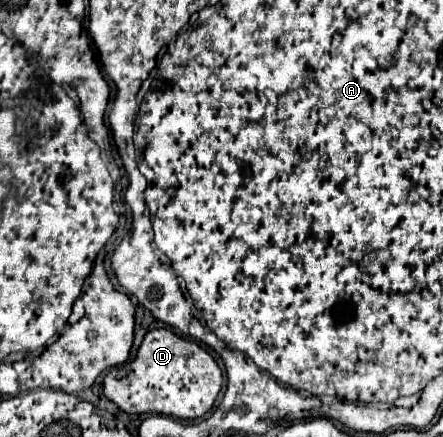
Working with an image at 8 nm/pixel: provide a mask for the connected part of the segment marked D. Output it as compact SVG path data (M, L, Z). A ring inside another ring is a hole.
M153 329L145 335L135 359L129 363L129 371L105 379L103 385L105 397L125 413L159 413L191 421L211 411L221 391L223 375L215 359L199 343L183 339L169 329Z

